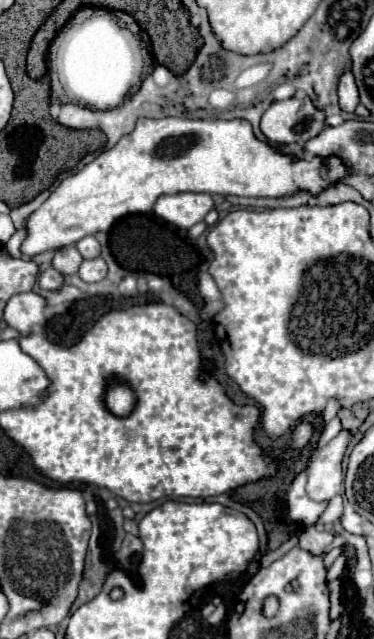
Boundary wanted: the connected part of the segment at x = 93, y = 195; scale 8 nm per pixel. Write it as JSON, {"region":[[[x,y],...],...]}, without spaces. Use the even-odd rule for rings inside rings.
{"region":[[[140,118],[136,122],[134,132],[120,138],[120,142],[102,152],[98,158],[94,158],[90,164],[86,164],[76,174],[70,174],[60,182],[60,186],[50,194],[50,198],[34,210],[26,220],[26,238],[20,246],[22,256],[38,256],[48,250],[64,248],[76,244],[80,238],[96,232],[108,230],[118,218],[126,214],[138,214],[138,212],[150,212],[156,204],[156,198],[162,194],[178,194],[178,192],[206,192],[206,194],[220,194],[220,196],[288,196],[296,190],[308,190],[310,194],[318,194],[328,184],[336,184],[342,176],[350,174],[350,168],[344,166],[338,158],[304,158],[296,160],[292,156],[280,154],[274,146],[260,142],[248,120],[184,120],[184,118]],[[190,136],[192,146],[190,150],[184,150],[182,154],[168,158],[166,154],[158,154],[164,140],[168,138],[182,138]],[[320,172],[328,172],[328,180],[320,176]]]}

